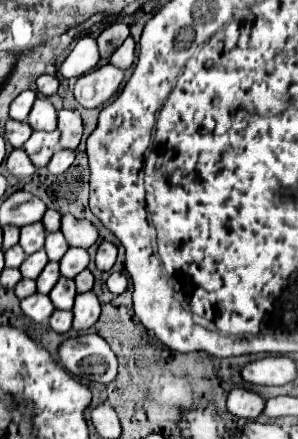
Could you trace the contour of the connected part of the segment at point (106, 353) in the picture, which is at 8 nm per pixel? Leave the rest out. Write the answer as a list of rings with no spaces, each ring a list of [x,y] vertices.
[[[80,334],[68,338],[58,348],[60,364],[86,380],[108,384],[116,378],[118,360],[104,338],[98,334]]]

